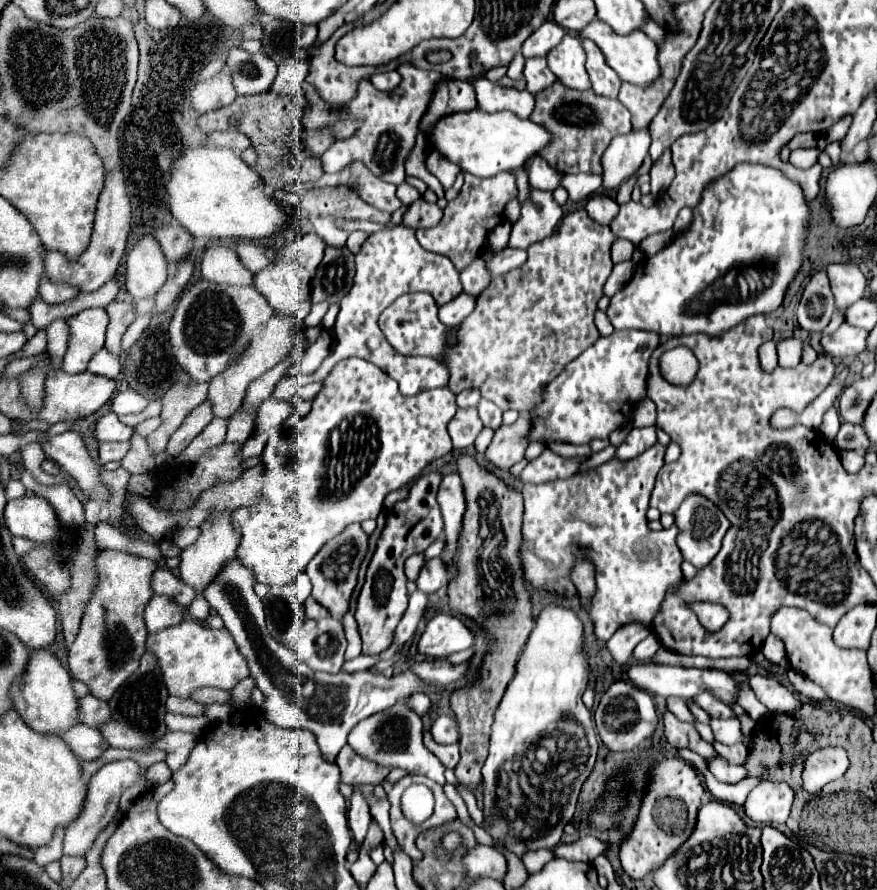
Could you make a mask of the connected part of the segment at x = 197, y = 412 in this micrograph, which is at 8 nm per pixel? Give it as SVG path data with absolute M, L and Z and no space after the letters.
M202 402L184 418L182 426L172 434L168 442L168 452L172 456L178 456L210 424L210 420L212 420L212 408L208 402Z

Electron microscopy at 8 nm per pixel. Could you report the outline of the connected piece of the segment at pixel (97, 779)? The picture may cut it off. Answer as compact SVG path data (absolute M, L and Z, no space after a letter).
M116 760L110 764L104 764L90 780L88 780L88 792L84 798L82 812L74 822L66 826L66 838L64 838L64 854L72 856L84 856L84 852L92 846L96 834L116 816L118 812L118 800L124 788L132 786L140 776L140 766L134 760Z

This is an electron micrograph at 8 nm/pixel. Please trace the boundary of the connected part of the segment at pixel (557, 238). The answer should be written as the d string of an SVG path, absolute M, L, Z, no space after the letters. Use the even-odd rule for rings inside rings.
M572 210L564 214L552 238L528 246L528 260L518 270L512 270L504 278L494 278L490 286L476 296L474 312L466 316L460 326L444 326L438 320L434 298L424 292L400 296L382 312L378 326L398 354L440 358L440 362L448 366L448 388L454 394L468 388L480 390L482 398L494 402L500 410L516 410L526 416L532 412L532 406L540 402L540 390L544 390L544 386L548 386L548 382L552 382L572 358L580 356L592 346L592 342L596 342L596 338L600 338L594 324L594 312L596 302L602 296L602 286L614 266L610 260L610 246L614 240L610 228L594 222L586 210ZM452 336L456 338L454 344L450 344Z

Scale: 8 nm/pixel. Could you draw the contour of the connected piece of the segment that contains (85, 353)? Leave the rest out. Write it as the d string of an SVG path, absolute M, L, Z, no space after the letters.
M88 308L68 318L66 324L70 330L70 338L62 370L68 374L78 374L86 370L90 358L104 346L108 312L106 308Z

